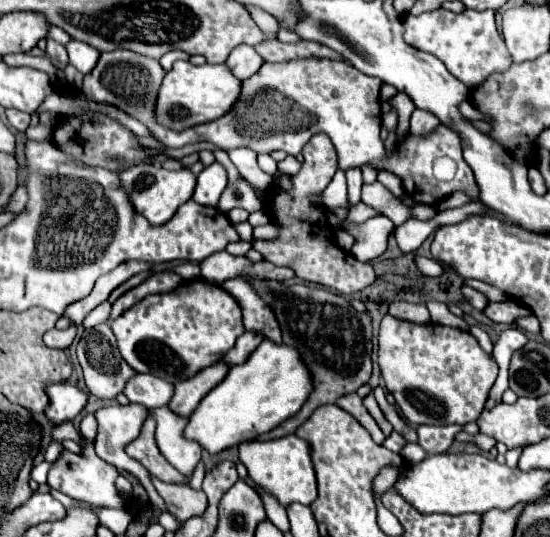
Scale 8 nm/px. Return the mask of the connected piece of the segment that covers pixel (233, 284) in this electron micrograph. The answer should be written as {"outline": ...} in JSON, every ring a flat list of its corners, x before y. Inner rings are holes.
{"outline":[[242,278,226,280,224,290,230,292,238,300,238,304,244,308,242,310,244,328,248,332,262,334,266,340,272,340,274,344,282,344,280,328,278,328,278,322,274,320,274,314,270,312,270,308,266,308,266,304,262,304,262,300,258,300,258,294,254,294,254,290,246,280]]}

